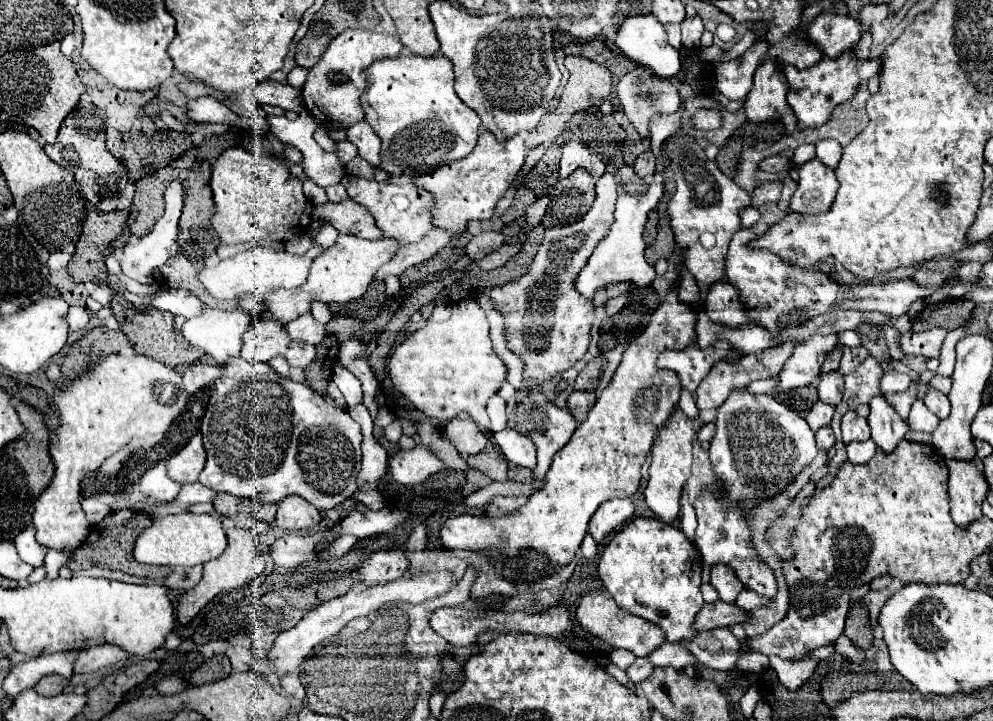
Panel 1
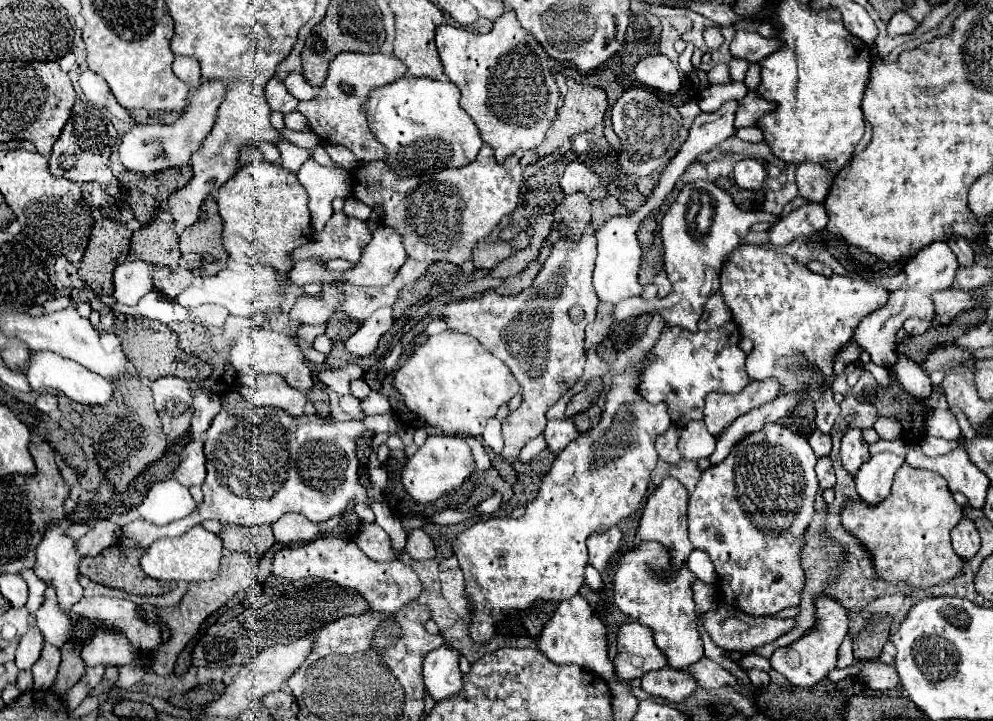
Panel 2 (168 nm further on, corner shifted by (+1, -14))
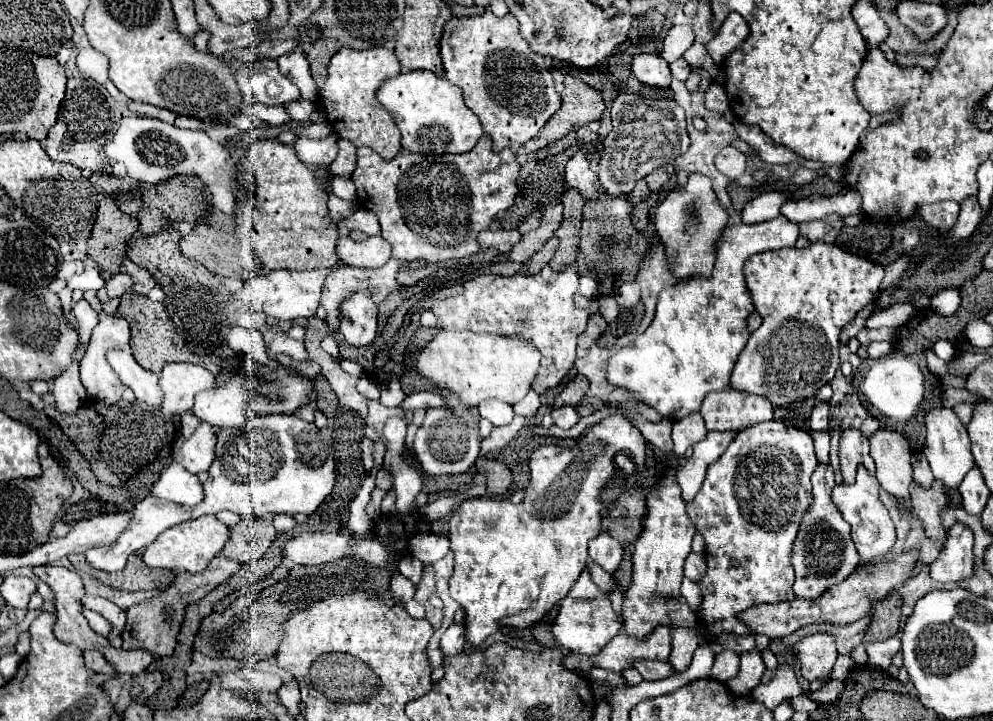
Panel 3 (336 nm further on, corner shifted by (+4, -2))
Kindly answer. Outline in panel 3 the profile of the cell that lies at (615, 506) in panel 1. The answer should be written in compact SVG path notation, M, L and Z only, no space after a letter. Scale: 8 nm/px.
M603 530L603 534L599 534L589 542L589 558L607 572L615 572L623 558L623 548L617 538L613 538L609 532Z

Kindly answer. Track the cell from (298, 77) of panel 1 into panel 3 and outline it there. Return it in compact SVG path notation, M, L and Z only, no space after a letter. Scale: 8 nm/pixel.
M295 48L291 54L277 58L277 64L279 64L281 74L287 76L299 88L303 100L315 100L317 84L309 72L309 62L301 48Z

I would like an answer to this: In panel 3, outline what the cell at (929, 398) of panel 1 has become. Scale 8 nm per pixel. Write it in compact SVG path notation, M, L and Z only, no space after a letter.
M945 406L925 412L925 426L927 426L927 440L923 446L923 454L929 460L935 478L945 482L947 488L959 488L961 480L965 478L969 468L975 464L973 454L969 450L969 436L965 426L957 418L957 414Z

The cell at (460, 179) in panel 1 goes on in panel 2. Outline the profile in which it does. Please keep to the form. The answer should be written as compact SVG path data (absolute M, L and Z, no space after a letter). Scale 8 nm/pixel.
M484 144L474 162L464 168L446 168L428 176L398 176L384 166L384 162L360 164L352 174L352 196L370 208L382 210L382 224L390 226L402 236L408 258L420 262L448 262L464 266L472 260L472 248L478 240L486 238L496 224L514 212L522 186L522 166L516 156L508 156L504 162L496 162L494 150Z

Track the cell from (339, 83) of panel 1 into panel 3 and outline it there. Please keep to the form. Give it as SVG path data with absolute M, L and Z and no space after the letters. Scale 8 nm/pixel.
M383 46L369 48L369 50L353 50L353 48L341 48L329 62L329 76L319 92L319 110L325 112L329 126L339 138L351 140L355 146L369 146L373 148L381 158L389 160L399 150L399 134L393 126L393 118L381 110L381 104L375 98L377 88L383 84L383 80L397 76L401 70L401 64L393 50L387 50Z

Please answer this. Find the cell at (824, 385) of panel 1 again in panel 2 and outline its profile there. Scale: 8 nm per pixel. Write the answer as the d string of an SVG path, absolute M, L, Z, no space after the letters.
M832 390L822 392L820 400L816 400L816 426L818 426L818 430L822 430L824 434L830 434L830 428L832 428L838 414L840 414L840 406L834 402Z

